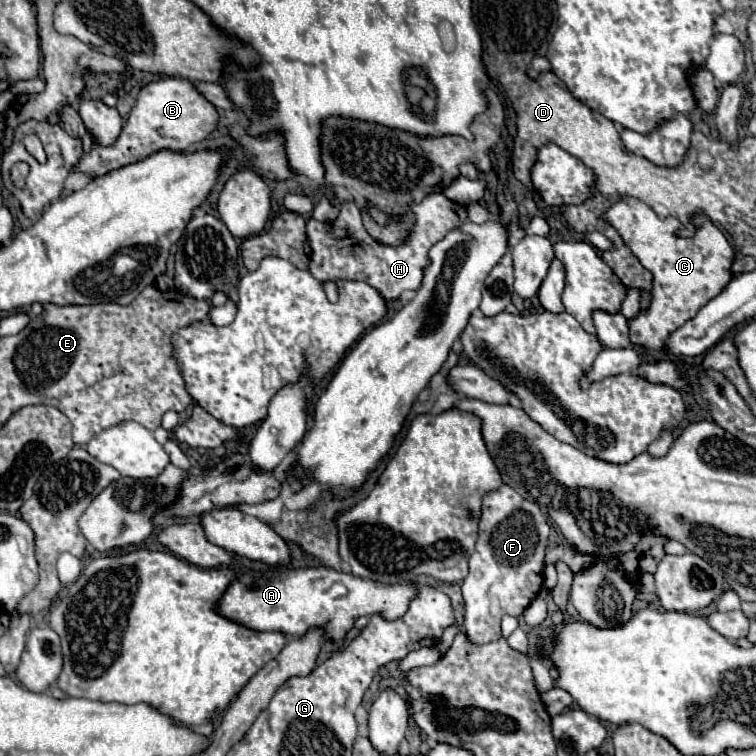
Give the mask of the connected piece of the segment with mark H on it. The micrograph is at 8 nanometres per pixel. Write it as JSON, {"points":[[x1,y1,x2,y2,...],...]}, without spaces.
{"points":[[432,193,422,203,412,205,416,215,416,227,412,235,400,247,388,247,374,241,362,225,360,209,354,201,342,201,342,211,332,223,320,223,308,219,308,241,312,247,312,263,310,273,318,279,352,279,352,281,366,281,374,285,386,301,398,299,402,291,416,291,422,283,424,269,428,265,428,251,434,243,446,237,452,229,462,227,468,221,468,211,462,205,446,199,442,193]]}

